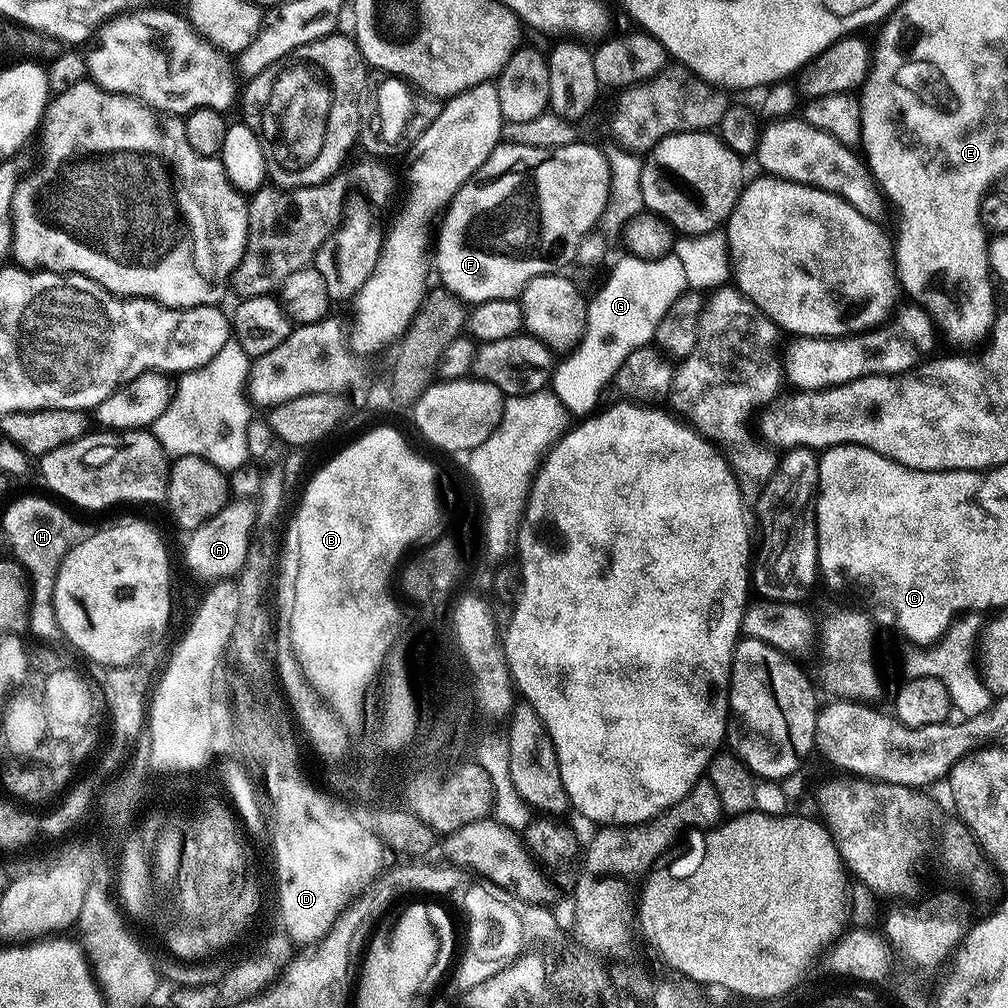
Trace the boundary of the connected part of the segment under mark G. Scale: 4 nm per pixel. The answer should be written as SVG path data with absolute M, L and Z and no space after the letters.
M631 254L624 257L612 268L608 281L596 292L596 297L588 300L588 317L586 330L580 343L563 357L564 360L552 369L550 390L564 404L568 413L573 417L584 418L597 411L596 403L604 392L604 387L611 385L616 379L618 366L630 358L630 354L639 348L647 348L653 343L658 328L658 322L674 306L674 302L689 287L685 270L676 255L667 254L654 260L643 260Z

